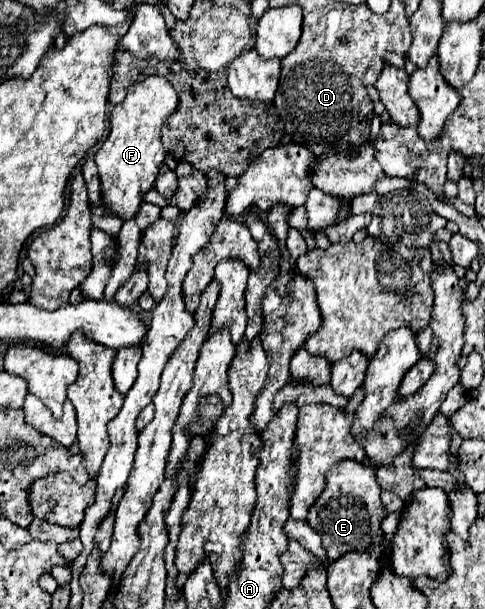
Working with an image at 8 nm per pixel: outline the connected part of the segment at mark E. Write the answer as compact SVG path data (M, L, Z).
M343 460L333 466L327 476L327 486L319 500L311 506L307 522L321 534L323 548L329 562L347 552L367 550L379 534L381 520L385 518L385 504L381 502L381 488L375 476L375 468L365 462Z

